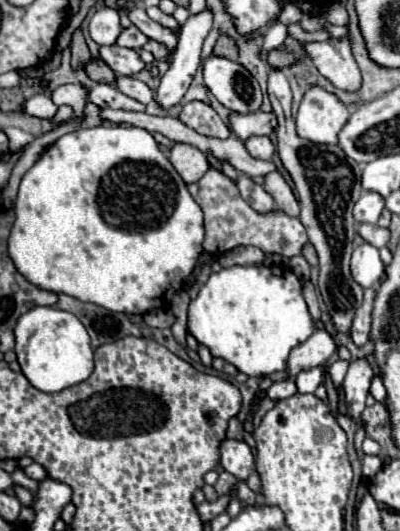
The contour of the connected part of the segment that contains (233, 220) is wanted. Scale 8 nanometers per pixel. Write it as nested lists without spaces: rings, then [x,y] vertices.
[[[210,167],[200,181],[188,185],[188,191],[204,211],[204,229],[206,229],[204,251],[212,255],[230,251],[238,245],[254,245],[268,255],[280,253],[284,257],[294,257],[294,255],[300,255],[302,245],[308,241],[300,219],[288,217],[282,211],[266,213],[266,215],[256,213],[244,199],[240,199],[236,185],[222,171],[216,171]]]

